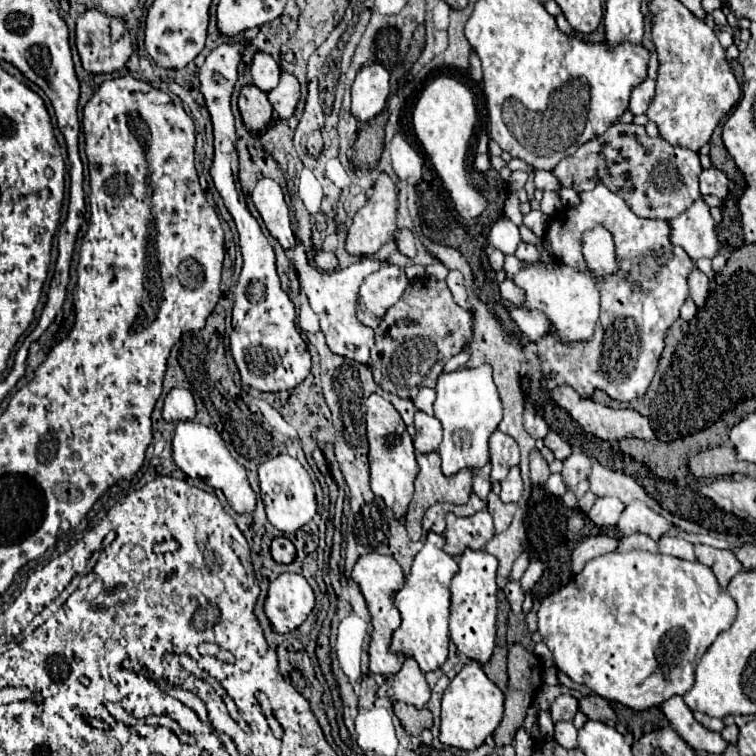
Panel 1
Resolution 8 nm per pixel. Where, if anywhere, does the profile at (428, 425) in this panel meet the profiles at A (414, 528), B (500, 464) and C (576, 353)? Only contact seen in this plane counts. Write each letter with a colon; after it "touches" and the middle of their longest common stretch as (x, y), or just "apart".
A: touches (427, 452)
B: apart
C: apart

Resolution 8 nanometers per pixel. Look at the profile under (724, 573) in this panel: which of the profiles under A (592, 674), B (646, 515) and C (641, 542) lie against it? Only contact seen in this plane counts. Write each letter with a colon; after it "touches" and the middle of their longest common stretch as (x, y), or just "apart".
A: touches (713, 573)
B: apart
C: apart

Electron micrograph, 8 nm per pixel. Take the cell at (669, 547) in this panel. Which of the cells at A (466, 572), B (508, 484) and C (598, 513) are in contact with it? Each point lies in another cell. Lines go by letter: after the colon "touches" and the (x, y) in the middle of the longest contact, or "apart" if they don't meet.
A: apart
B: apart
C: apart

